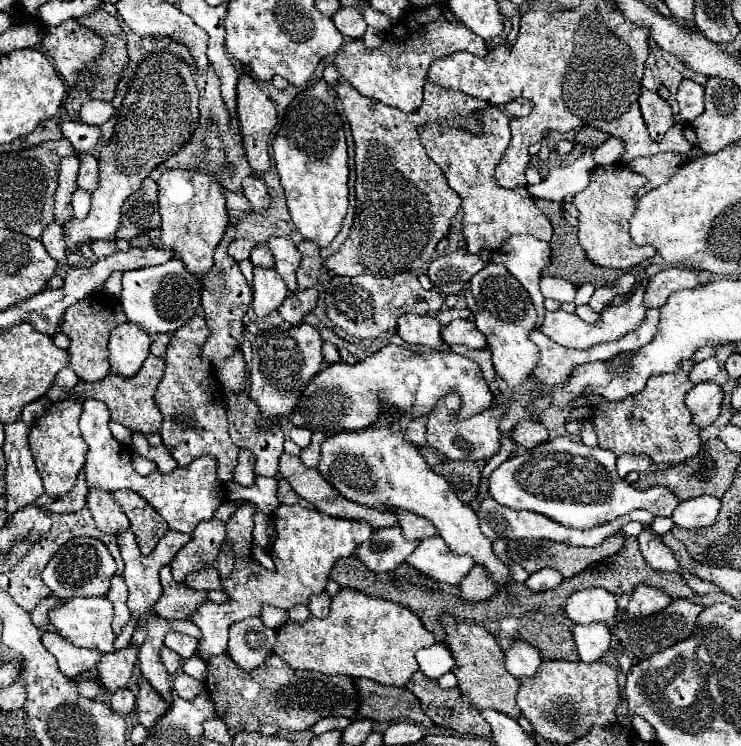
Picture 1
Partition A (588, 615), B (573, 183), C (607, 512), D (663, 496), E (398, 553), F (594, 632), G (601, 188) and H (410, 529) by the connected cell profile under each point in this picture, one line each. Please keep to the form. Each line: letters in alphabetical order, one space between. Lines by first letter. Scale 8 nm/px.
A
B
C D
E
F
G
H

